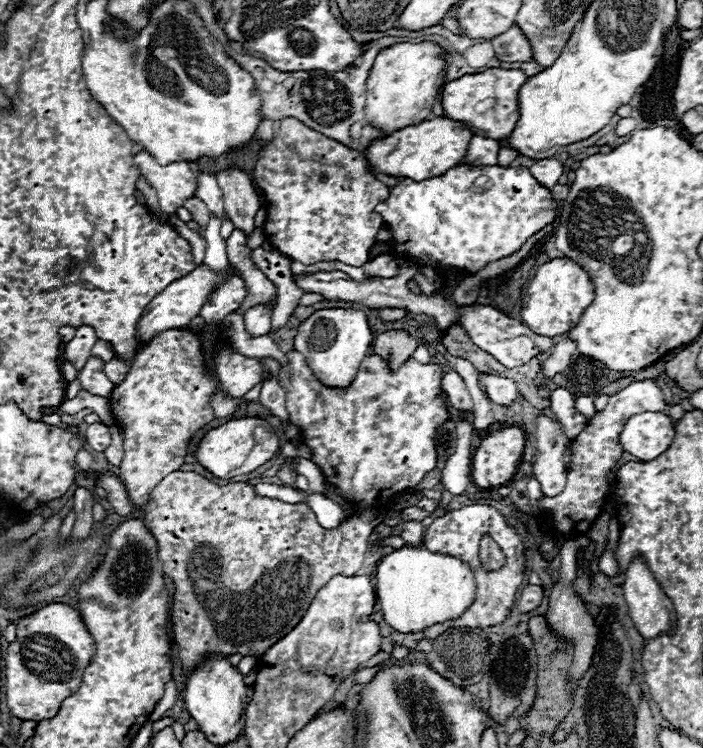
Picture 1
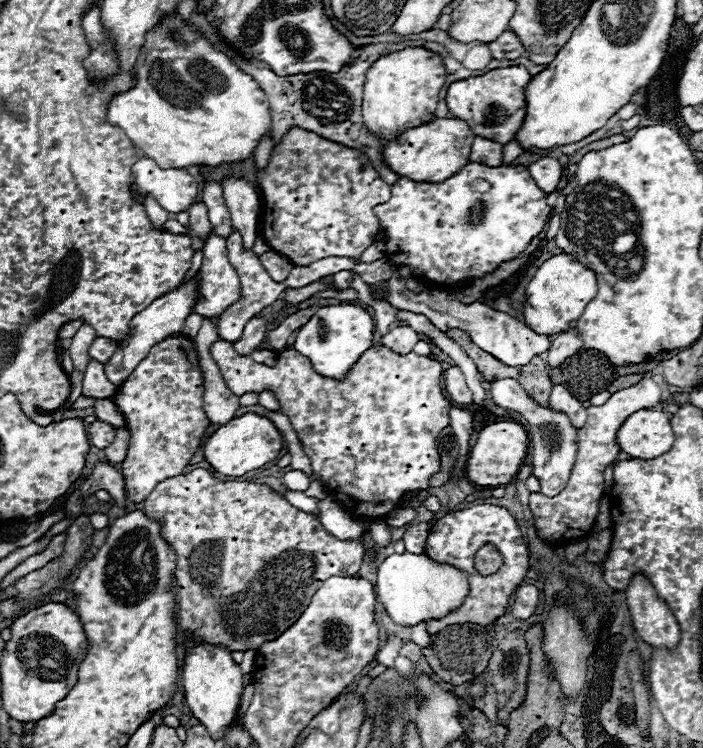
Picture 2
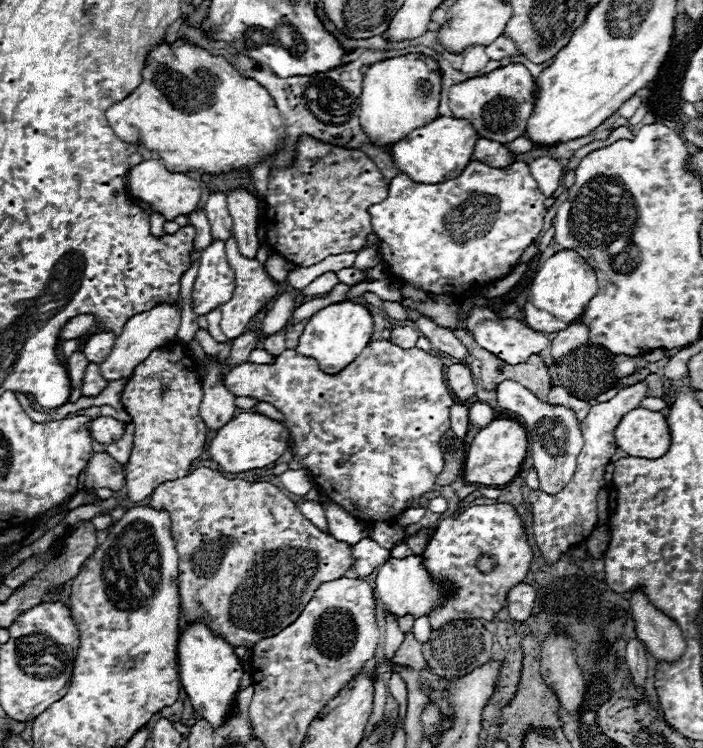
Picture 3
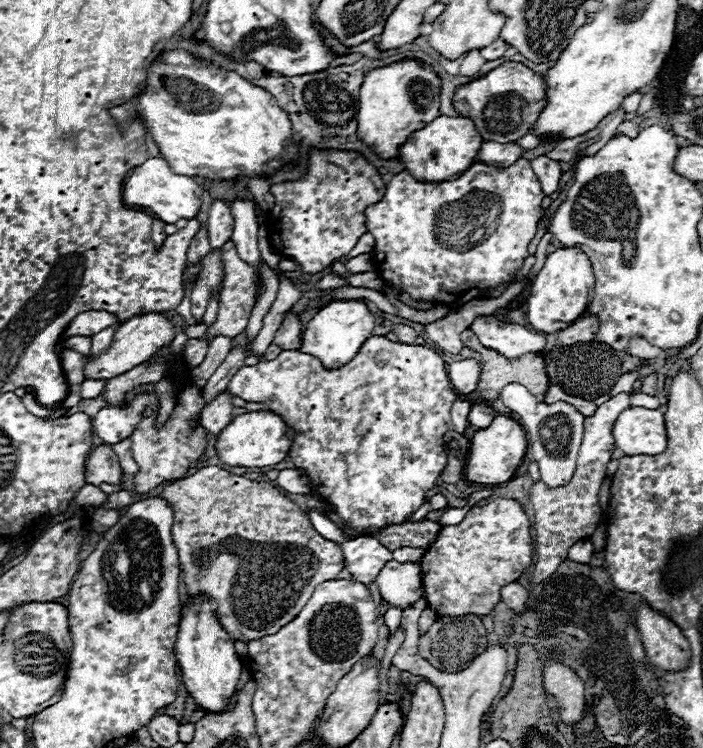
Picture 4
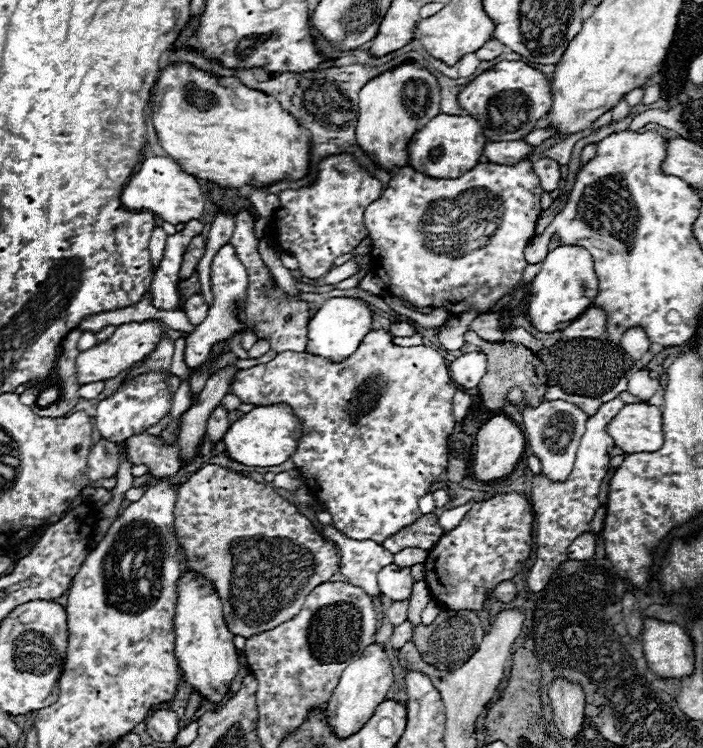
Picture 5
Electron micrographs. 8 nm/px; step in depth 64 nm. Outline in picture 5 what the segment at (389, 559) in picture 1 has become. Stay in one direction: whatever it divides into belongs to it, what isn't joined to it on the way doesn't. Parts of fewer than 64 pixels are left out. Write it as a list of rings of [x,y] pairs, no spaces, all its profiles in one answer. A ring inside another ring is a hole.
[[[388,564],[378,572],[378,588],[382,596],[390,598],[392,602],[400,602],[410,598],[414,580],[410,576],[410,568],[400,568],[396,564]]]

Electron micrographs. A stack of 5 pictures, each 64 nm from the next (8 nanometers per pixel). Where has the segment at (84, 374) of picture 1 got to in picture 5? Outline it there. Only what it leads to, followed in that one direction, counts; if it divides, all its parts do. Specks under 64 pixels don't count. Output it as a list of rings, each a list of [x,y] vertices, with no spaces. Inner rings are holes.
[[[100,380],[100,382],[90,382],[90,384],[82,384],[80,390],[78,390],[78,394],[80,394],[80,398],[94,400],[102,390],[104,390],[104,380]]]

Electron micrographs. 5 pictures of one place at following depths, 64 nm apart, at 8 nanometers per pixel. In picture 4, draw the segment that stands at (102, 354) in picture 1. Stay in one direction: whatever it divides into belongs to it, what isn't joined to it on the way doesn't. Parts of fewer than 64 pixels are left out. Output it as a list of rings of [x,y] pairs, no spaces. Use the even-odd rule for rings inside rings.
[[[110,326],[110,328],[104,328],[102,332],[94,334],[92,336],[92,348],[90,348],[88,358],[98,358],[102,352],[106,352],[106,348],[110,346],[110,342],[114,338],[114,332],[116,332],[116,326]]]

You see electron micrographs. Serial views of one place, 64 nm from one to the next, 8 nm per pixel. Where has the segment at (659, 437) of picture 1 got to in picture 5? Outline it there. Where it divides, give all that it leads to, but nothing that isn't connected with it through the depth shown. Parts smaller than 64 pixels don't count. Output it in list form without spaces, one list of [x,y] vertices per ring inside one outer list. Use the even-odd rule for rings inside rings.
[[[626,404],[610,422],[608,434],[626,454],[656,452],[664,444],[662,412],[658,406]]]

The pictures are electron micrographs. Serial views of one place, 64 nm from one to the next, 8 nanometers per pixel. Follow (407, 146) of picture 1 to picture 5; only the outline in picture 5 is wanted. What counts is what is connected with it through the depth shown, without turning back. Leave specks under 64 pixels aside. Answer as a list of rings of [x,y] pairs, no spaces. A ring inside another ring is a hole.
[[[438,114],[408,142],[408,166],[428,178],[458,178],[482,158],[486,138],[482,126],[470,116]]]

